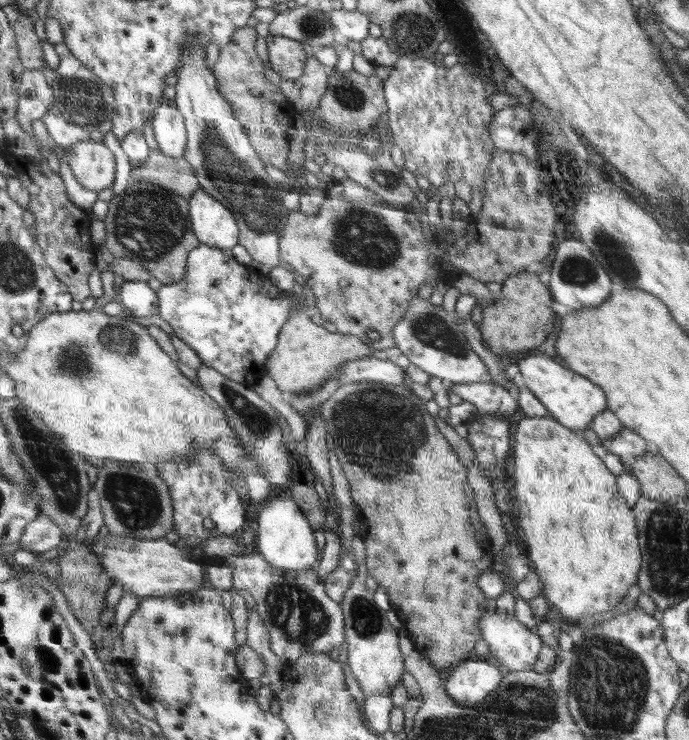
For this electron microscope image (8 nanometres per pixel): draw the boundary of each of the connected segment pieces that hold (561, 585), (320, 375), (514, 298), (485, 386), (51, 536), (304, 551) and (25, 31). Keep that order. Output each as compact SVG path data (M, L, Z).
M519 416L514 442L514 494L518 508L522 508L522 540L531 570L538 574L544 585L543 595L573 625L582 616L610 612L638 581L641 568L635 516L632 506L616 486L616 476L608 472L586 440L578 438L572 429L552 416Z
M292 307L289 322L281 328L277 347L269 356L270 372L267 375L276 382L278 390L285 395L297 392L309 392L325 383L327 378L332 379L337 370L349 360L360 360L372 352L370 345L359 336L346 333L328 332L325 327L310 322L304 309Z
M533 268L508 276L496 300L482 313L482 340L498 358L504 352L522 354L540 346L556 328L552 297L549 286L540 282L538 272Z
M445 383L446 389L452 390L466 402L476 406L481 414L519 416L516 395L496 383Z
M40 514L38 519L26 528L20 540L20 548L33 554L46 553L57 547L62 541L62 530L47 516Z
M278 498L268 502L255 524L257 552L270 566L284 571L306 571L312 569L312 564L318 560L318 546L312 536L312 525L304 512L300 512L298 504L290 498Z
M27 14L13 28L17 33L23 64L27 70L42 70L46 67L42 42L36 34L35 25Z

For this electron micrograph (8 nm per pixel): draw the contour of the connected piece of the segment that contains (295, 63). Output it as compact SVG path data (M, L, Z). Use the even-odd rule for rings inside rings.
M271 36L266 38L268 57L273 71L282 79L294 80L302 75L306 54L302 43L290 38Z

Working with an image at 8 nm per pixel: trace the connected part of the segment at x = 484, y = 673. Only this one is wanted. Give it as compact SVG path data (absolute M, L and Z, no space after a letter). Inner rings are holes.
M474 658L459 664L444 678L450 698L462 707L482 702L501 684L502 673L496 665Z

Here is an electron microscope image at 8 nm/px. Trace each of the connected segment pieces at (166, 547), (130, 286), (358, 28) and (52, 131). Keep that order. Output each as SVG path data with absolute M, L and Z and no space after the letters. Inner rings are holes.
M109 536L99 555L98 550L90 549L90 552L100 559L103 571L114 582L122 585L124 591L130 591L139 598L143 597L175 597L176 594L188 593L188 590L203 589L204 570L200 564L188 560L182 550L172 546L164 537L156 540L118 540ZM168 594L168 596L166 596Z
M125 280L119 293L122 306L128 309L129 314L143 317L156 315L160 311L157 292L147 282Z
M325 7L327 18L334 26L334 31L338 38L348 39L348 41L362 42L369 36L370 20L360 11L347 11L346 9L329 9Z
M53 105L41 119L49 130L49 139L54 141L61 149L69 149L74 144L92 137L90 134L86 134L83 127L69 123Z

